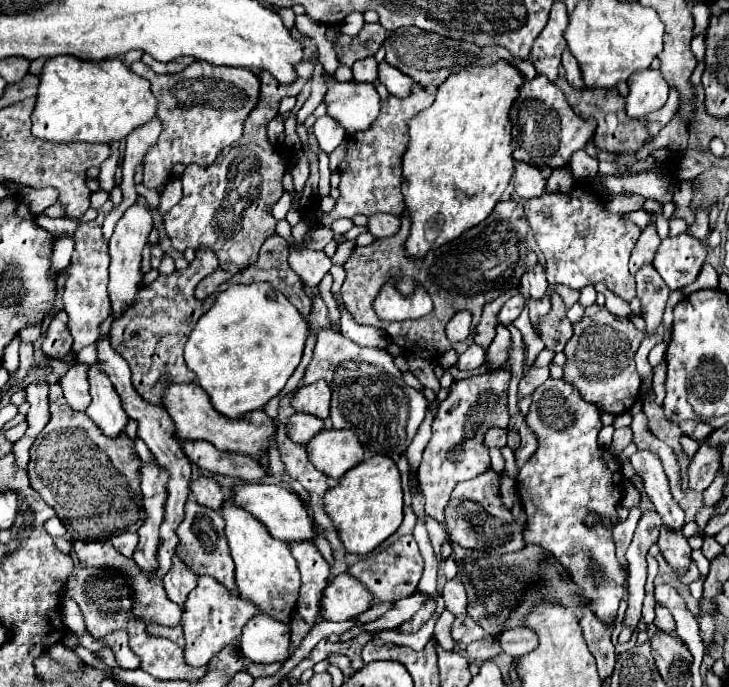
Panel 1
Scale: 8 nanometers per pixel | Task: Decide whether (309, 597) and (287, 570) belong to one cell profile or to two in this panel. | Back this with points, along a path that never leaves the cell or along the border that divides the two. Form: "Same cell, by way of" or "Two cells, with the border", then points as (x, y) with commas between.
Two cells, with the border (287, 542), (287, 545), (291, 550), (292, 556), (296, 559), (301, 576), (301, 588), (299, 598), (297, 601), (296, 610)

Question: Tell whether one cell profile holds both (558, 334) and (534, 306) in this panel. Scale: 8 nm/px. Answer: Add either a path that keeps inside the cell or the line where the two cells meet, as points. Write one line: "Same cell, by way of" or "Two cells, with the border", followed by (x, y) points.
Two cells, with the border (534, 325), (551, 310), (552, 305), (549, 292)

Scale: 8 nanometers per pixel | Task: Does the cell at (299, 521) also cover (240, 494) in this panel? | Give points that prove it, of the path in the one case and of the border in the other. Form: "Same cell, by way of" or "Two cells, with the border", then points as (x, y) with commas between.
Same cell, by way of (288, 524)

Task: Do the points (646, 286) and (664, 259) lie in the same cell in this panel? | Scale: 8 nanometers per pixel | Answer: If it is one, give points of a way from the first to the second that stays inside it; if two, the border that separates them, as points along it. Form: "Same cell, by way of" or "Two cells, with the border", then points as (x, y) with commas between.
Two cells, with the border (652, 264), (655, 266), (655, 269), (657, 269), (659, 275), (663, 278), (663, 281), (665, 281), (670, 290)

